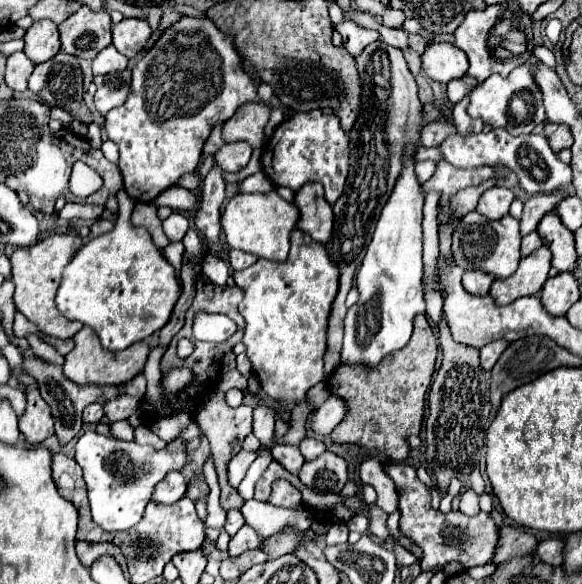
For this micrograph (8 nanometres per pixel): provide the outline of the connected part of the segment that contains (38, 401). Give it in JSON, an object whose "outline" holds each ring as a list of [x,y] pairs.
{"outline":[[[26,389],[26,411],[20,417],[20,431],[28,443],[42,443],[44,439],[54,435],[54,417],[50,413],[48,403],[40,397],[38,389]]]}

